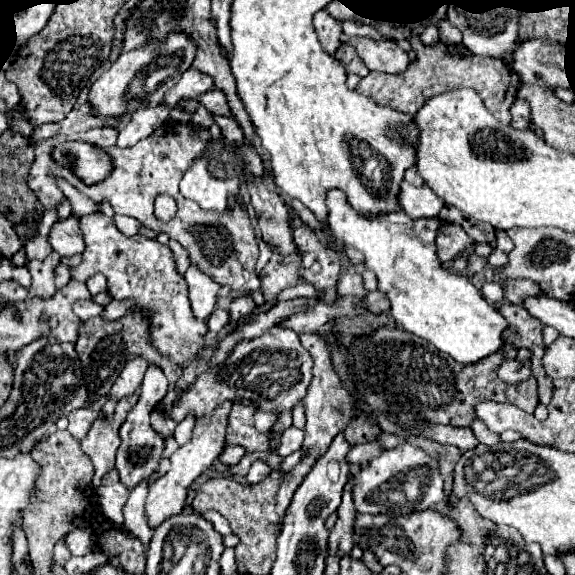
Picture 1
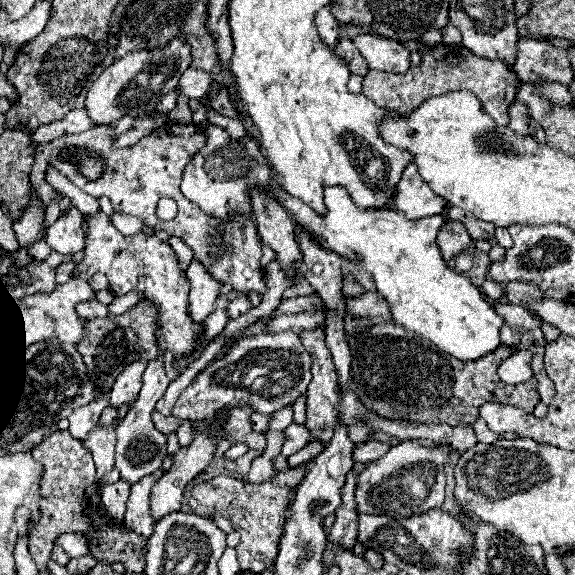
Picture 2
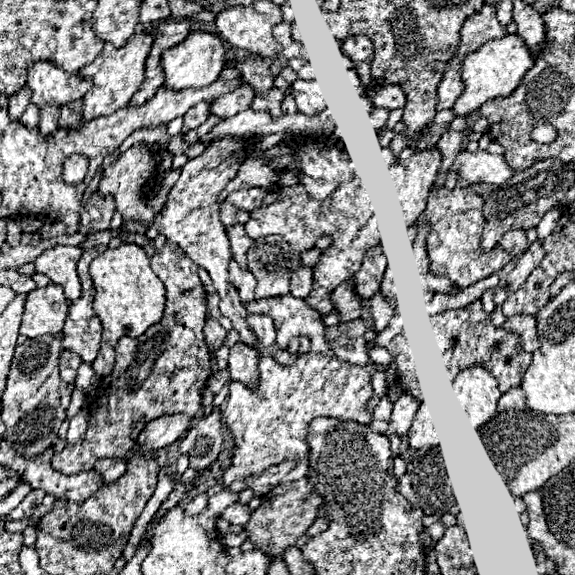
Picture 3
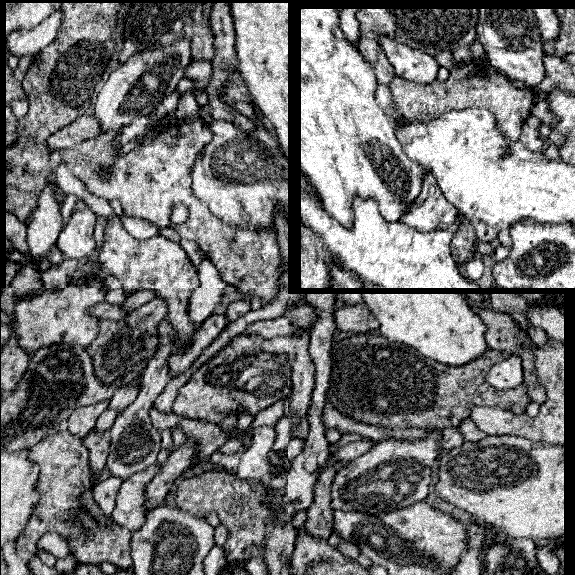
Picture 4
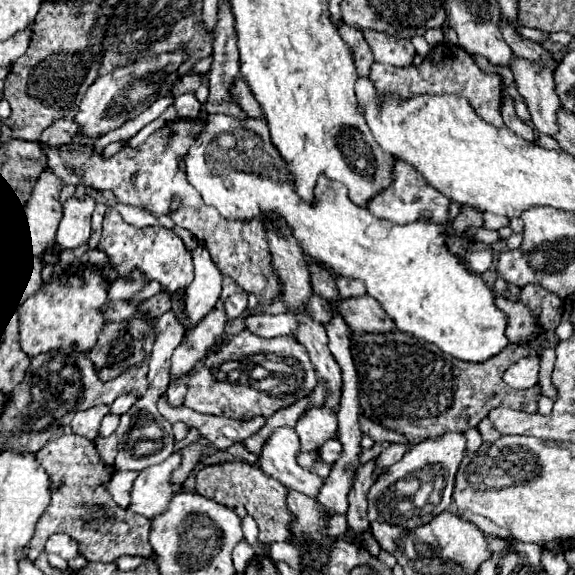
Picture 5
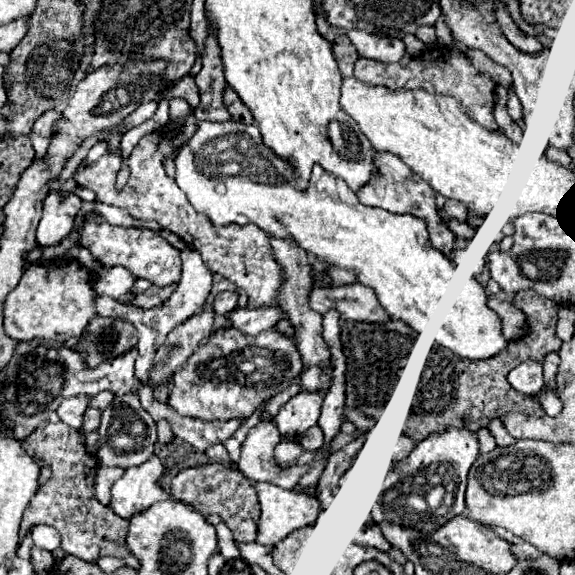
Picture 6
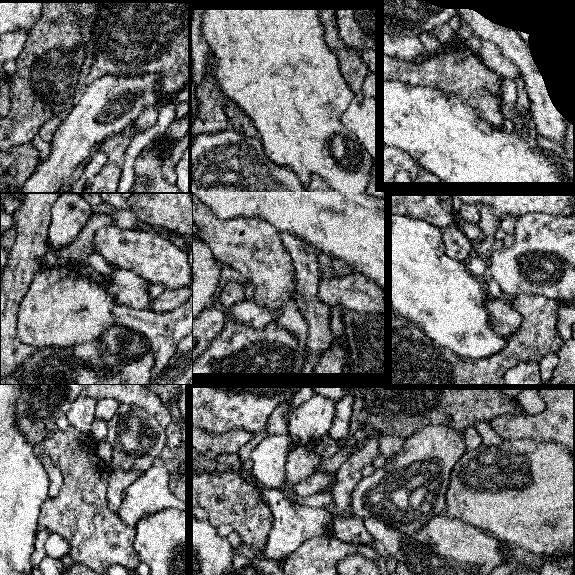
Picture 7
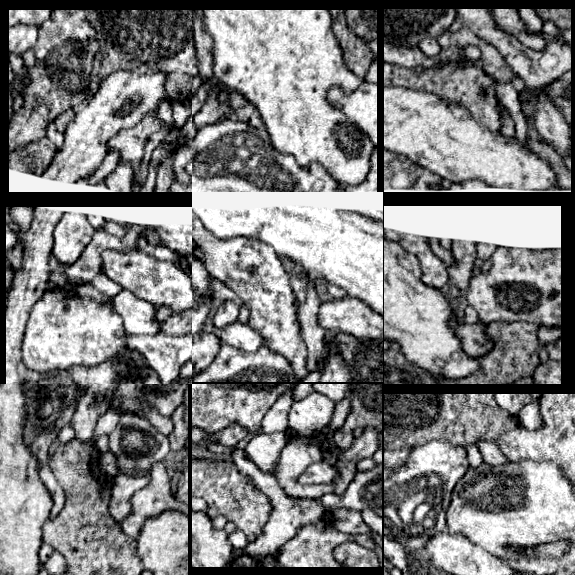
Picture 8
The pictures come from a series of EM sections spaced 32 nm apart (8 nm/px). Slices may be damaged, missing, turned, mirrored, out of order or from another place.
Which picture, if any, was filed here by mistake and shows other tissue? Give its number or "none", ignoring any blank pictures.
3

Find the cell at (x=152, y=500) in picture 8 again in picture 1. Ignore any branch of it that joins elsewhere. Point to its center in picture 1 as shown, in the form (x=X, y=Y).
(x=135, y=512)

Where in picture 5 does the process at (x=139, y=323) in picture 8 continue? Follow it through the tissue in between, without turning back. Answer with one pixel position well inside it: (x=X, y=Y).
(x=121, y=288)

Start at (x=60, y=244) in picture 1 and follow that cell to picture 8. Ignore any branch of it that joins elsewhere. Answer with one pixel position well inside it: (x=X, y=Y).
(x=73, y=232)

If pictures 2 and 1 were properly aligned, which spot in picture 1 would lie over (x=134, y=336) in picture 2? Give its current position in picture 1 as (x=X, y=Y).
(x=134, y=336)

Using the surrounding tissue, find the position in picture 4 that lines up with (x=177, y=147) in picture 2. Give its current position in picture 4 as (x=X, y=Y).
(x=185, y=145)

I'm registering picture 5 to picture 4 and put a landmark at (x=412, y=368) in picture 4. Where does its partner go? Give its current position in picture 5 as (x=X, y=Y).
(x=435, y=368)

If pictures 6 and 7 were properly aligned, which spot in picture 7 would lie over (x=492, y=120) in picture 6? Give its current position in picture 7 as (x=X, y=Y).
(x=500, y=115)

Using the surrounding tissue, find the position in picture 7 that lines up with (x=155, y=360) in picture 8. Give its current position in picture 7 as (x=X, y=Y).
(x=152, y=334)

